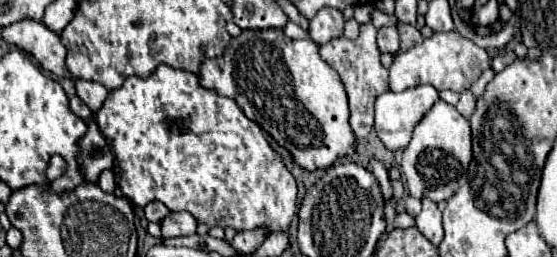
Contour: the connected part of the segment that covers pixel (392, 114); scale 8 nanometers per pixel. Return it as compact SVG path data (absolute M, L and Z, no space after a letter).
M418 85L414 89L406 89L402 93L382 93L376 99L376 133L380 137L380 141L390 149L390 151L398 151L404 149L414 133L414 127L424 119L424 115L432 109L434 103L440 101L438 91L432 85Z

